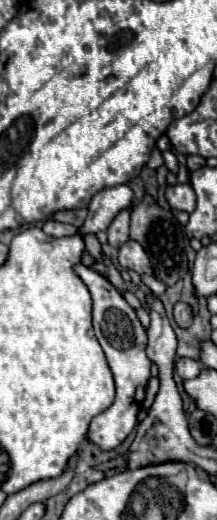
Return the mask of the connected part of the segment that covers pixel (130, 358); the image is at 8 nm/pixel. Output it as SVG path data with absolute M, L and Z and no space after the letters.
M75 264L73 270L85 282L85 286L89 288L89 292L93 296L95 336L97 336L97 340L107 356L109 368L111 368L113 378L115 378L115 388L117 388L115 402L105 412L101 412L99 416L95 416L91 420L87 438L103 450L113 450L133 432L133 428L137 424L137 412L143 404L145 388L147 388L147 382L151 378L151 360L145 354L147 332L141 326L135 310L125 302L125 298L117 292L117 288L105 276L101 276L99 272L95 272L93 268L83 266L83 264Z

